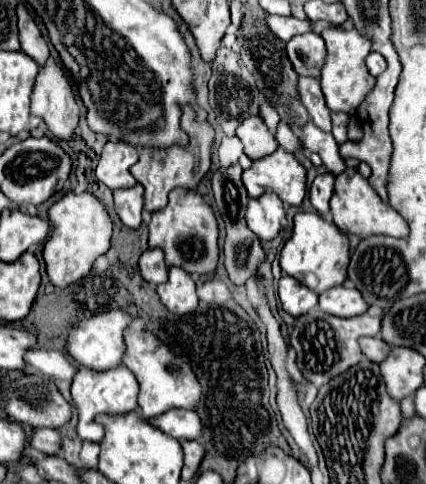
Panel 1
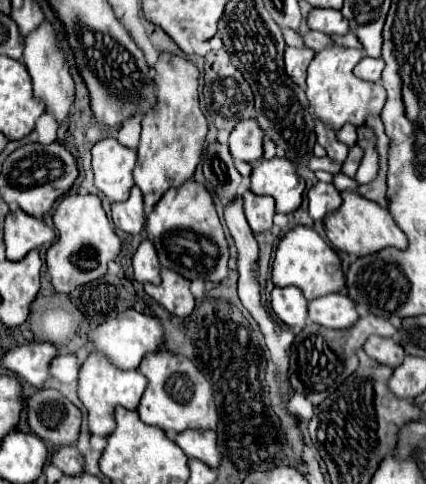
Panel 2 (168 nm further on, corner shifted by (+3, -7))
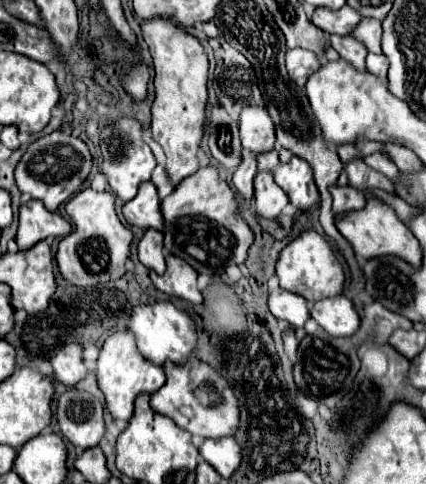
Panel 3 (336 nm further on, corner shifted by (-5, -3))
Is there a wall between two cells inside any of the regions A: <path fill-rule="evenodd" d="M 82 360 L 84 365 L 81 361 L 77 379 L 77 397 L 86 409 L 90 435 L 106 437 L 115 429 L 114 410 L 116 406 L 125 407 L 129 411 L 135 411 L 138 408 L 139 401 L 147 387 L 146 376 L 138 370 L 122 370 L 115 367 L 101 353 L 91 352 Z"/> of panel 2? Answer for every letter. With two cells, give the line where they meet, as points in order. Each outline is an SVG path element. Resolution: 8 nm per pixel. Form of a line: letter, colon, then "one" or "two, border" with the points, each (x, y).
A: one

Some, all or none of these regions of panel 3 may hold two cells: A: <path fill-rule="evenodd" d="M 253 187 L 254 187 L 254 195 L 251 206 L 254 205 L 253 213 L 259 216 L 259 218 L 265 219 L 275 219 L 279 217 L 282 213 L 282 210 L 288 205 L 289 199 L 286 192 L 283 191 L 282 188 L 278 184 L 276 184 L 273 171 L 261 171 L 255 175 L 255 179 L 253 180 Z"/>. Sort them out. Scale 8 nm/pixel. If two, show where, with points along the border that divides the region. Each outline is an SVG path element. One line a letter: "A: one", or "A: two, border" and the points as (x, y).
A: one

